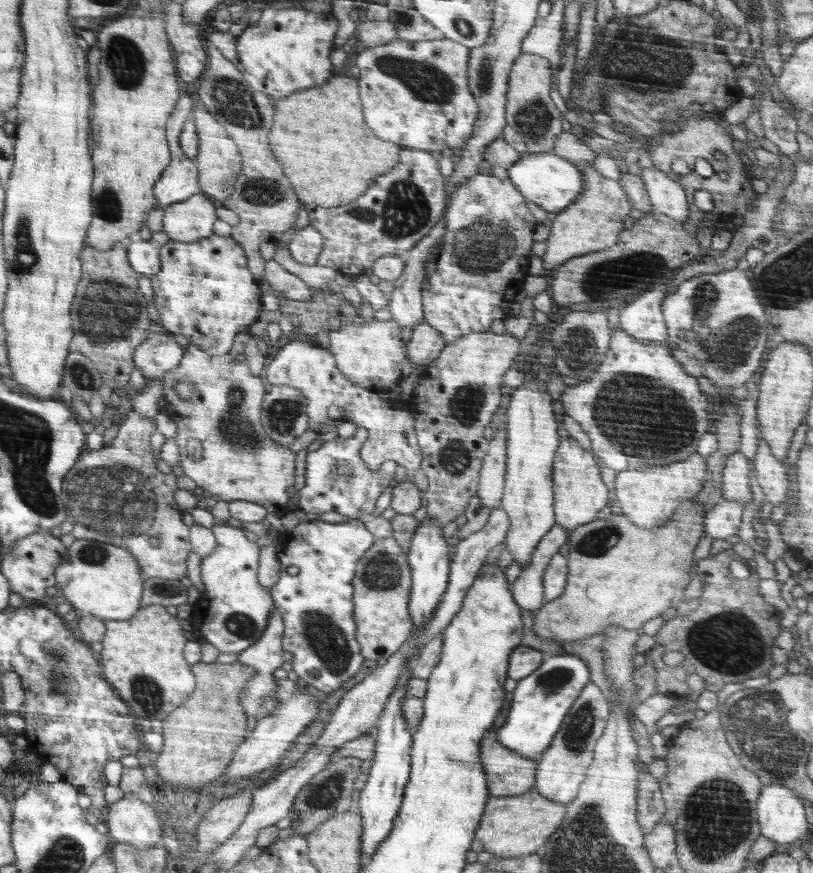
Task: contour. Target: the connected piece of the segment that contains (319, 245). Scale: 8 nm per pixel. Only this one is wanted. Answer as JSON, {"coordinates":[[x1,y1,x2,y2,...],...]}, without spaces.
{"coordinates":[[312,225,296,231,291,237,288,254,301,265,316,265,323,249,322,235]]}

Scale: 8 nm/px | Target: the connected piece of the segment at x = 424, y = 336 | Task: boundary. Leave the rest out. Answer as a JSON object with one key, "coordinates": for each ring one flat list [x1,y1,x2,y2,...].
{"coordinates":[[425,320,413,328,412,340,407,343,409,346,409,358,411,358,413,370,422,367,422,370,431,363,434,363,442,351,447,347,447,338,440,334,439,330,432,328]]}

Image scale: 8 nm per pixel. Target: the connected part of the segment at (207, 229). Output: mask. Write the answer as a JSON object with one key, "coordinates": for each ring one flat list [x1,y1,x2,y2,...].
{"coordinates":[[200,193,166,209,164,231,171,239,191,243,214,235,217,222,216,204]]}

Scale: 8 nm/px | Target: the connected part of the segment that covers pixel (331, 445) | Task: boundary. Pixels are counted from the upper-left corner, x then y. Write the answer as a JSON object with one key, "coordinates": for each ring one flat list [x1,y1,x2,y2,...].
{"coordinates":[[367,428,356,429,355,434,348,438,335,438,324,441,322,445,316,450,308,452,306,455,306,481,303,489,299,490,298,509,299,513,314,512,319,514,323,512,338,512,342,516,352,520,366,520,366,514,372,514,376,508,376,500,378,496,390,486,390,480,396,472,396,463,393,461,385,461,378,469,371,469,367,462,363,461,362,449,366,445,368,435,370,433]]}

